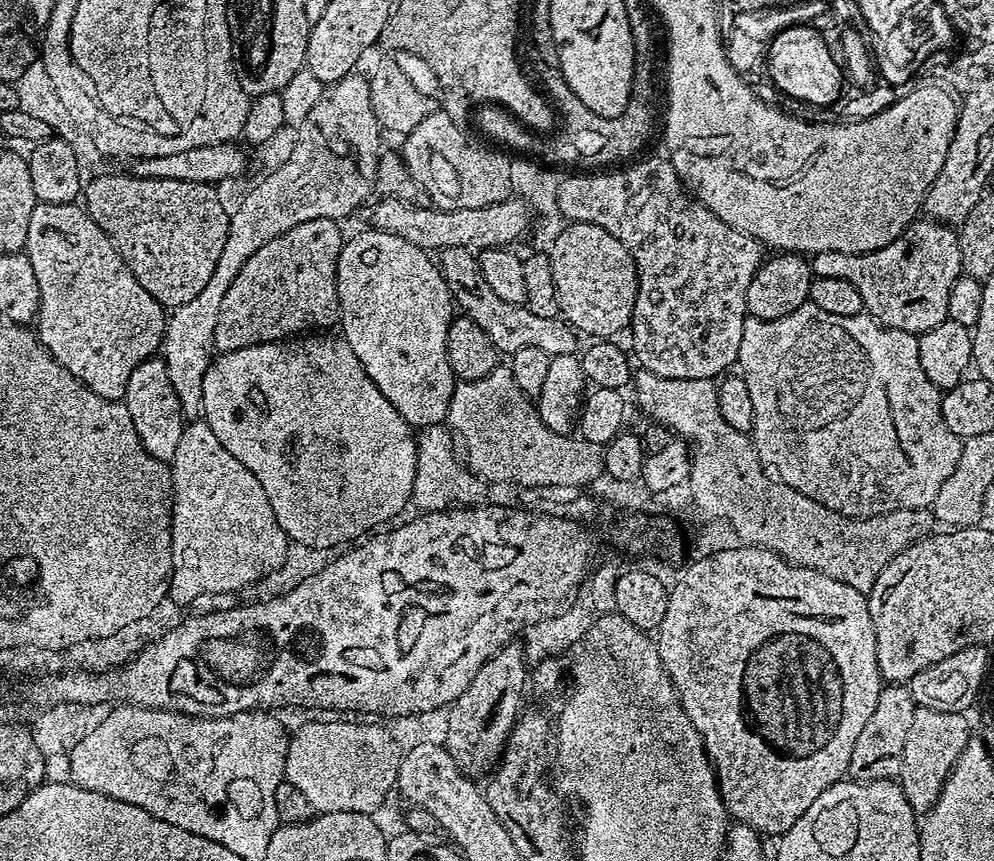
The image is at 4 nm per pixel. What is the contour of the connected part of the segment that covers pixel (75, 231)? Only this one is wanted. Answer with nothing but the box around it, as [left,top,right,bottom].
[26,203,166,401]

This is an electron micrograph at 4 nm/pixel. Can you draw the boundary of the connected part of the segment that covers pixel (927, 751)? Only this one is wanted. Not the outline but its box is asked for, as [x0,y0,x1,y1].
[898,707,970,814]

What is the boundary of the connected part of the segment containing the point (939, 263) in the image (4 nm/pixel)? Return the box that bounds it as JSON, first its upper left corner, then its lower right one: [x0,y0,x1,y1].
[810,218,962,332]

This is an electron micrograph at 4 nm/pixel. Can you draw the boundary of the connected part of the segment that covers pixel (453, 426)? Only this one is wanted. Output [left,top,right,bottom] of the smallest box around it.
[446,366,604,490]

